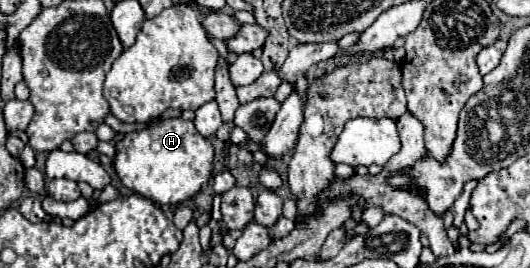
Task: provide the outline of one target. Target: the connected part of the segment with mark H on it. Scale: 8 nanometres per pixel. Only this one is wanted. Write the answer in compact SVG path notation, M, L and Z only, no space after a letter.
M153 119L141 131L123 133L115 143L113 167L121 183L159 205L179 205L195 197L213 169L213 145L187 119Z

